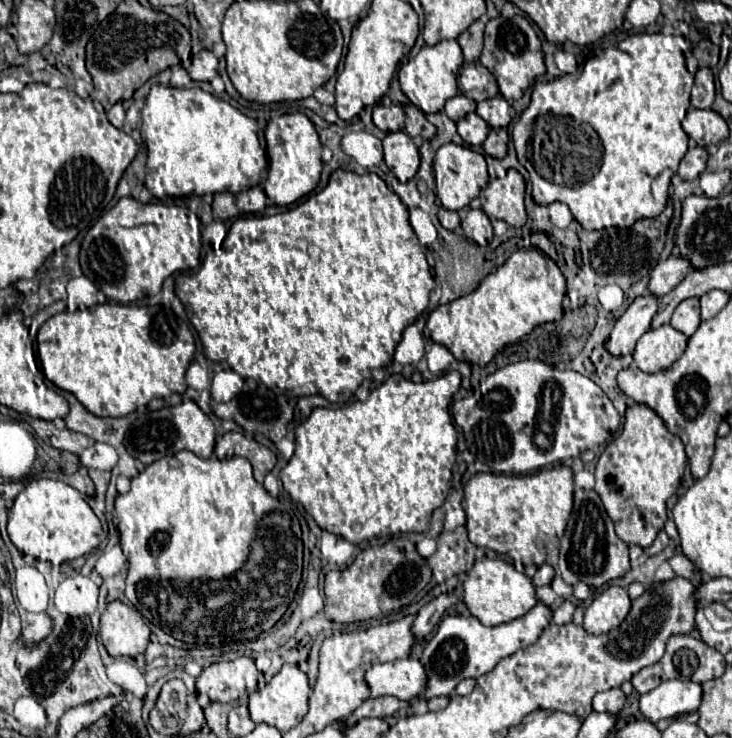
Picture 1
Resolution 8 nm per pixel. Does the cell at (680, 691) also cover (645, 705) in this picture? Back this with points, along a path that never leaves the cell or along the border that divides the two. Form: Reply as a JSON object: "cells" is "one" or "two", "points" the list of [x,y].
{"cells":"one","points":[[661,691]]}

